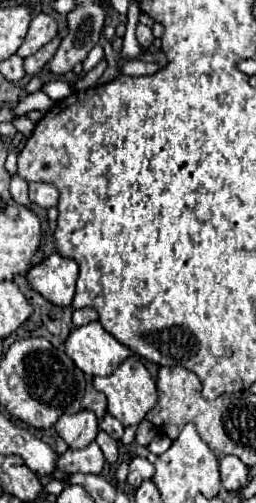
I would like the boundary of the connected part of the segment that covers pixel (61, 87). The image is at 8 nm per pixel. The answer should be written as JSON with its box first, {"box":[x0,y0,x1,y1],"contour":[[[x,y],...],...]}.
{"box":[43,80,71,102],"contour":[[[51,80],[49,84],[43,86],[43,90],[53,102],[59,102],[63,96],[67,98],[67,94],[71,94],[71,86],[67,82],[61,82],[61,80]]]}

